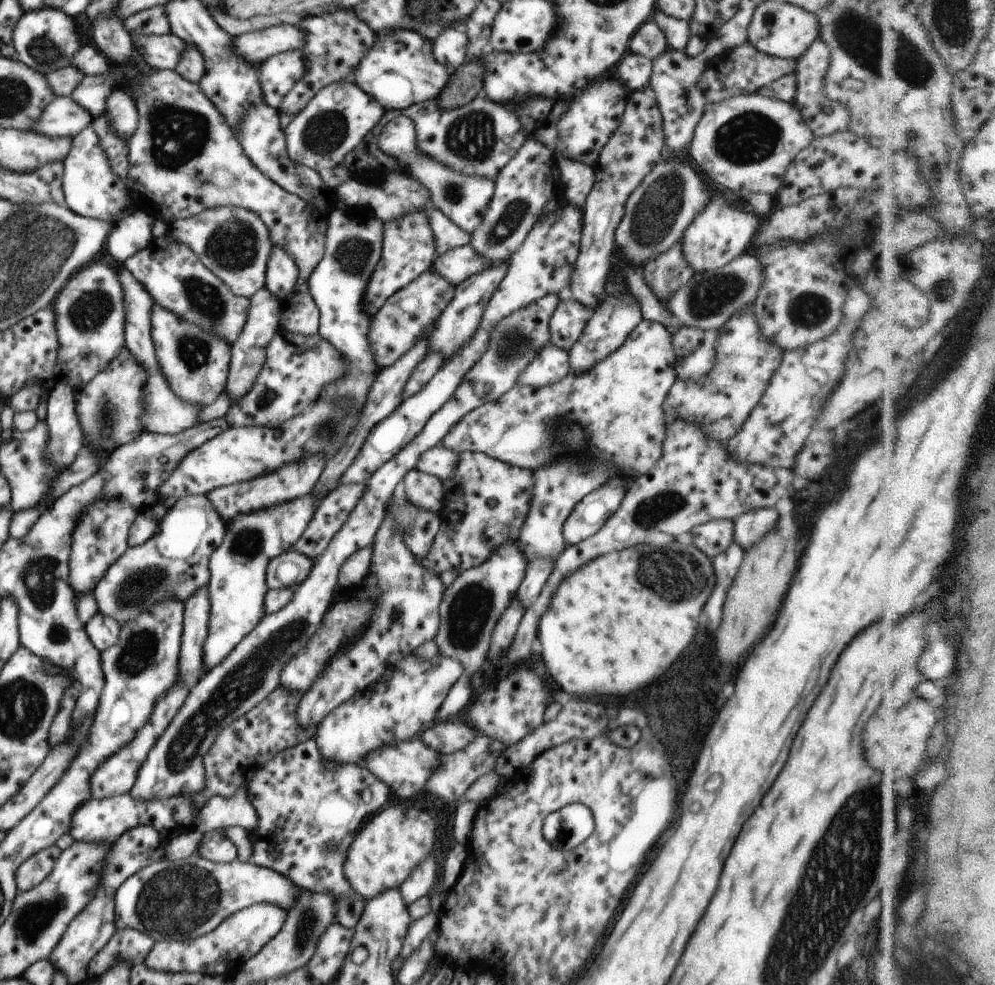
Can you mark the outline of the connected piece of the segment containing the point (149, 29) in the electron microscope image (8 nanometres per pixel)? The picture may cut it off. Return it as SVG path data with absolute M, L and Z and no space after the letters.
M158 5L125 18L125 28L140 35L165 35L171 32L167 10Z

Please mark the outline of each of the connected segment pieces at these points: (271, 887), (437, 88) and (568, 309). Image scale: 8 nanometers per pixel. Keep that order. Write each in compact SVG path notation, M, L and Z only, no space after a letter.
M195 850L191 856L184 858L184 860L171 861L170 859L162 858L159 861L153 862L148 866L139 870L136 874L129 876L114 895L115 902L115 927L117 930L131 928L143 933L146 933L149 937L152 937L155 942L163 941L164 939L170 939L171 941L183 941L183 940L194 940L195 938L204 936L209 932L212 932L224 919L227 919L231 914L238 912L239 910L248 908L252 905L260 903L272 903L273 905L283 908L286 912L293 908L295 901L299 898L301 889L297 887L289 878L286 878L283 874L276 872L275 870L261 867L250 862L242 862L236 858L229 863L213 863L206 860L202 855Z
M383 29L376 31L375 43L369 49L368 54L361 59L358 68L353 71L352 81L389 111L390 109L403 110L409 106L420 105L420 102L423 103L436 98L444 92L451 76L452 70L438 63L434 58L432 40L423 37L416 31Z
M562 296L549 322L550 345L568 352L594 313L595 309L580 304L574 297Z

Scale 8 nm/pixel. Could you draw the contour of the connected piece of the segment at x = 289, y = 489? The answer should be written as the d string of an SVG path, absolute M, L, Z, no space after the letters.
M321 455L312 456L308 460L302 459L296 464L290 464L274 474L267 474L237 485L224 485L212 489L205 496L208 497L210 504L214 510L221 516L224 524L228 526L233 519L240 517L243 514L256 513L262 509L274 509L277 506L284 505L290 501L296 501L297 498L310 495L314 484L318 482L321 475L324 462Z

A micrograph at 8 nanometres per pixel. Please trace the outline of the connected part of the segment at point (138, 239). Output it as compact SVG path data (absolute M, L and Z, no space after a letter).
M140 211L122 216L107 238L108 254L114 260L124 262L144 250L154 237L151 231L154 221L155 218Z

